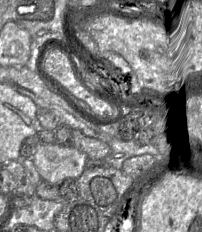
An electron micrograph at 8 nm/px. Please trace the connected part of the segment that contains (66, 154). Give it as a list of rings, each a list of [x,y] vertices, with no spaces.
[[[40,142],[34,154],[34,164],[42,180],[59,186],[66,179],[78,179],[87,162],[88,155],[72,144]]]

